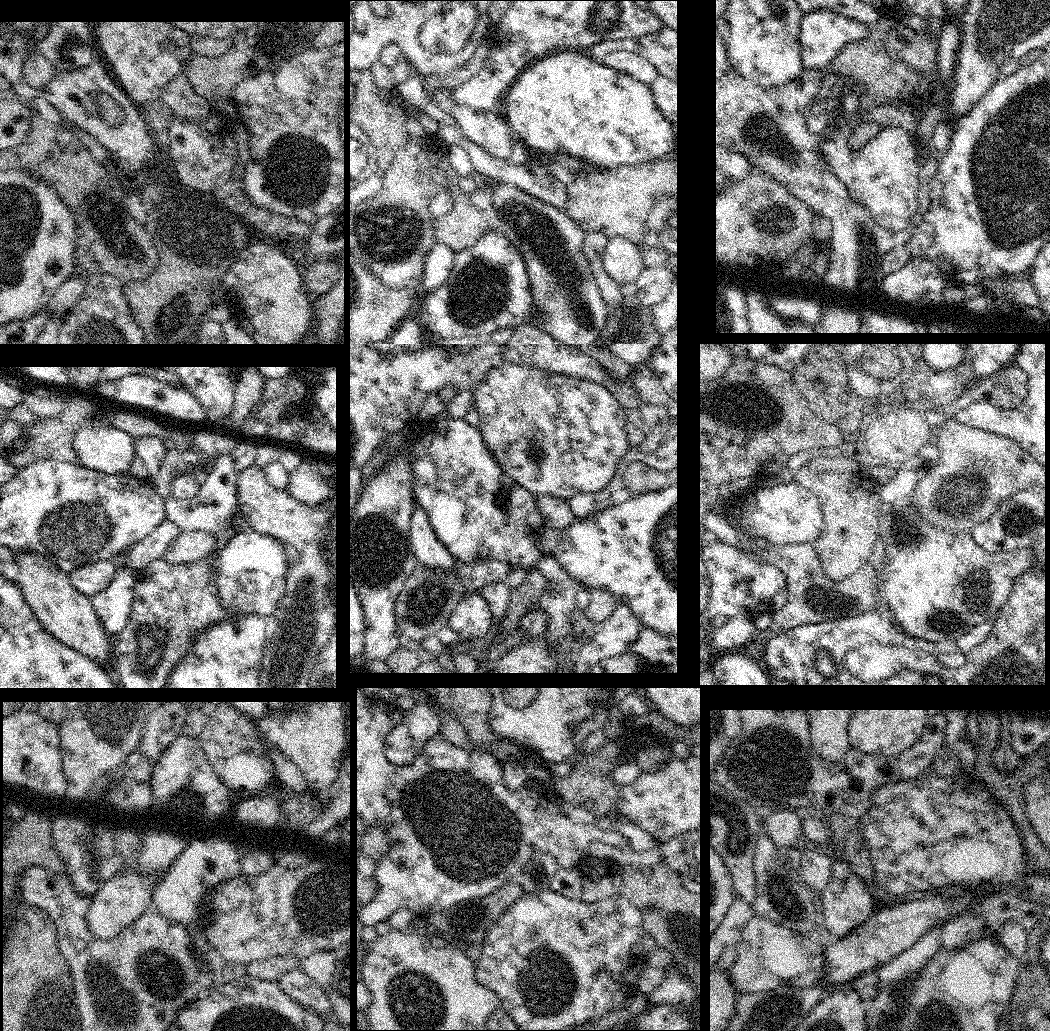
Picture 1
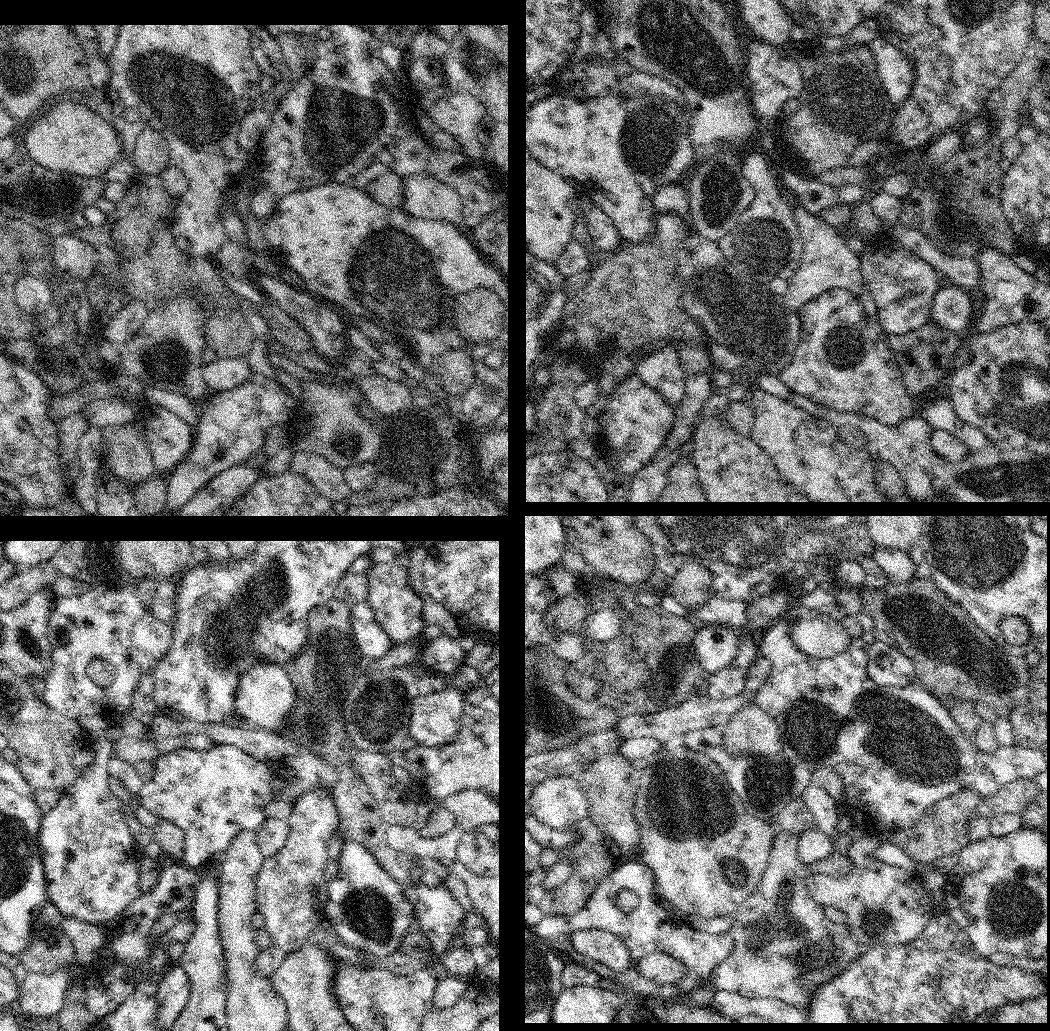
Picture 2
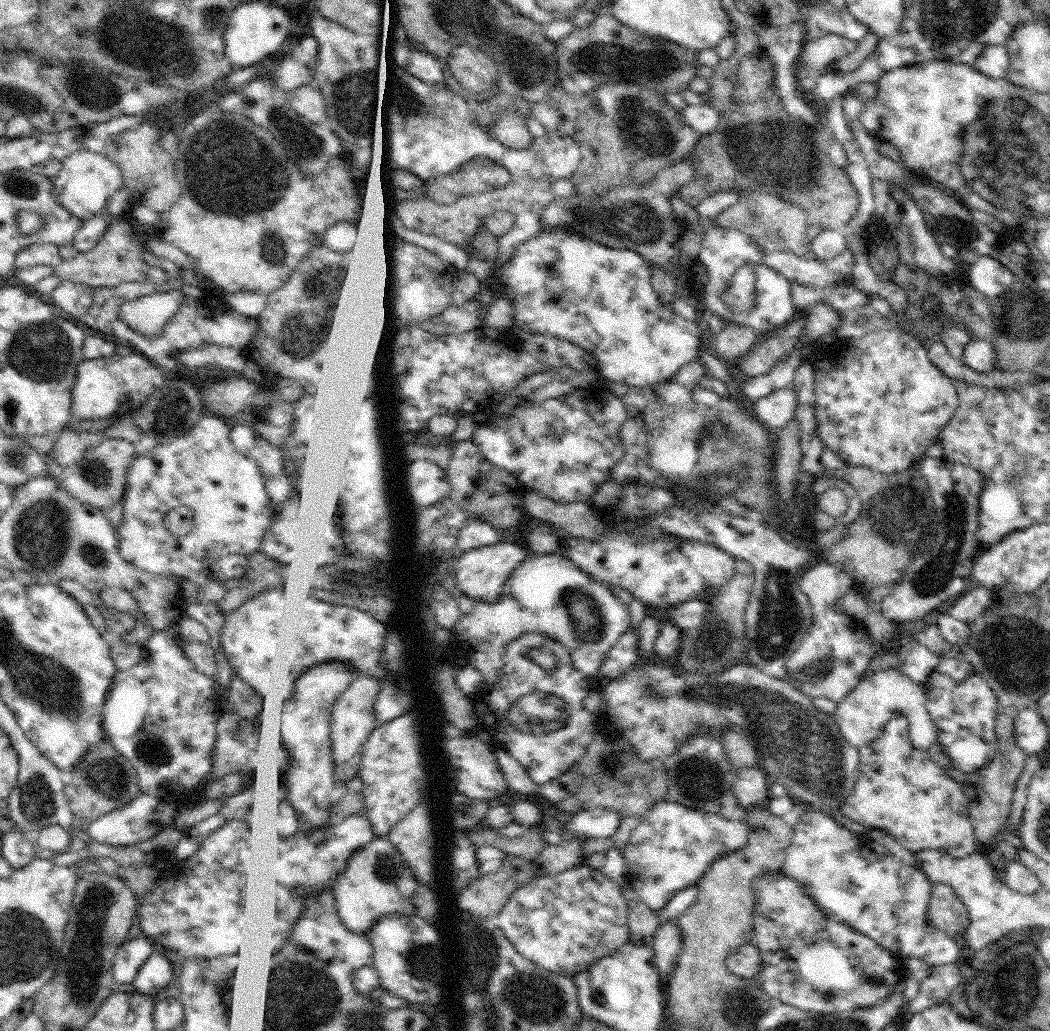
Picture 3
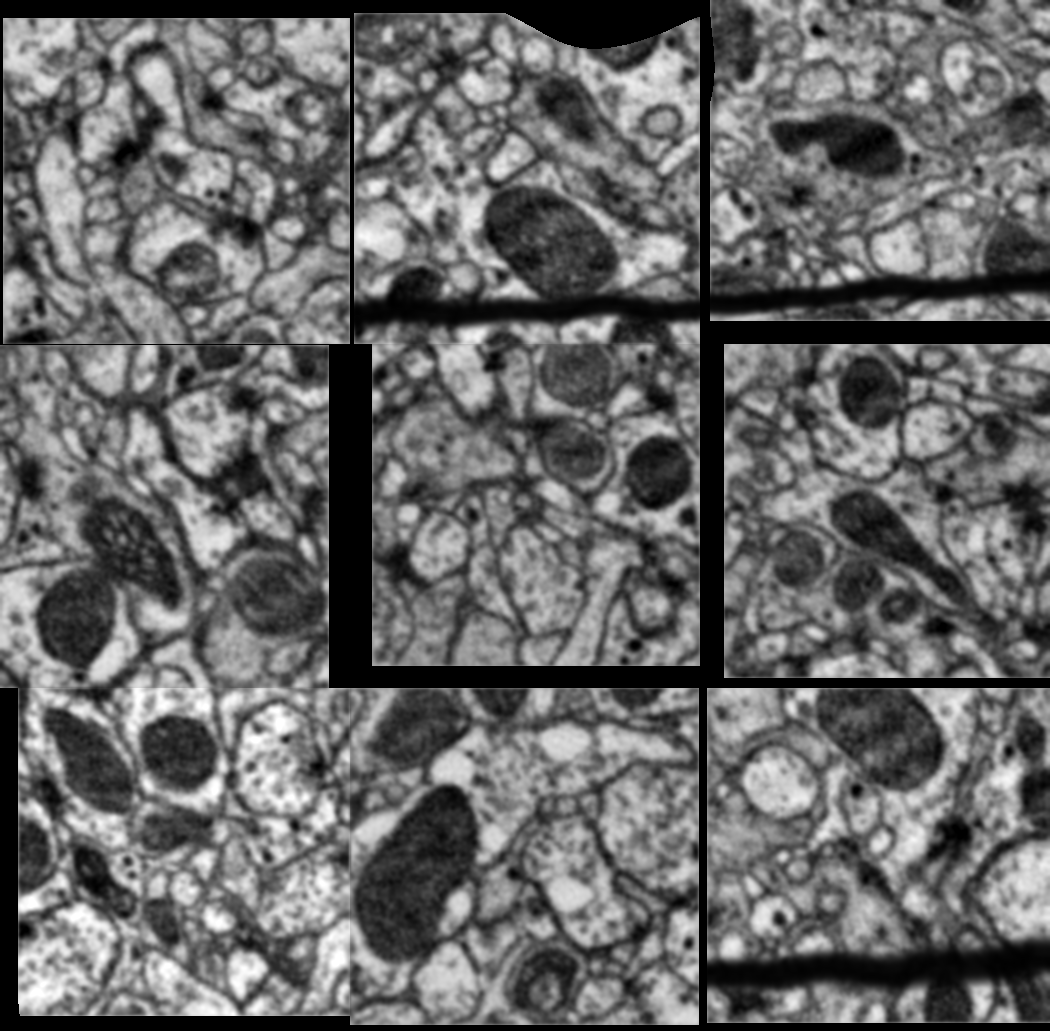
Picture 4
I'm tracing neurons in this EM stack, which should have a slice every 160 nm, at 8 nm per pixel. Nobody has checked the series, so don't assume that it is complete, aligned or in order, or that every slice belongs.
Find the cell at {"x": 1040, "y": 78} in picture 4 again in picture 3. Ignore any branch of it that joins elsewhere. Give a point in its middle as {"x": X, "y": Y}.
{"x": 258, "y": 29}

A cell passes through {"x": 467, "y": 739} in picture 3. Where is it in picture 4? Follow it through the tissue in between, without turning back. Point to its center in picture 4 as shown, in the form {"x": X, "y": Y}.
{"x": 264, "y": 184}

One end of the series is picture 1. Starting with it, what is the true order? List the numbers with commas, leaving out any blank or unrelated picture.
1, 4, 2, 3

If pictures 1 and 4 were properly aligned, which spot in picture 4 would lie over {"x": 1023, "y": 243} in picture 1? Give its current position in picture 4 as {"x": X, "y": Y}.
{"x": 405, "y": 976}

